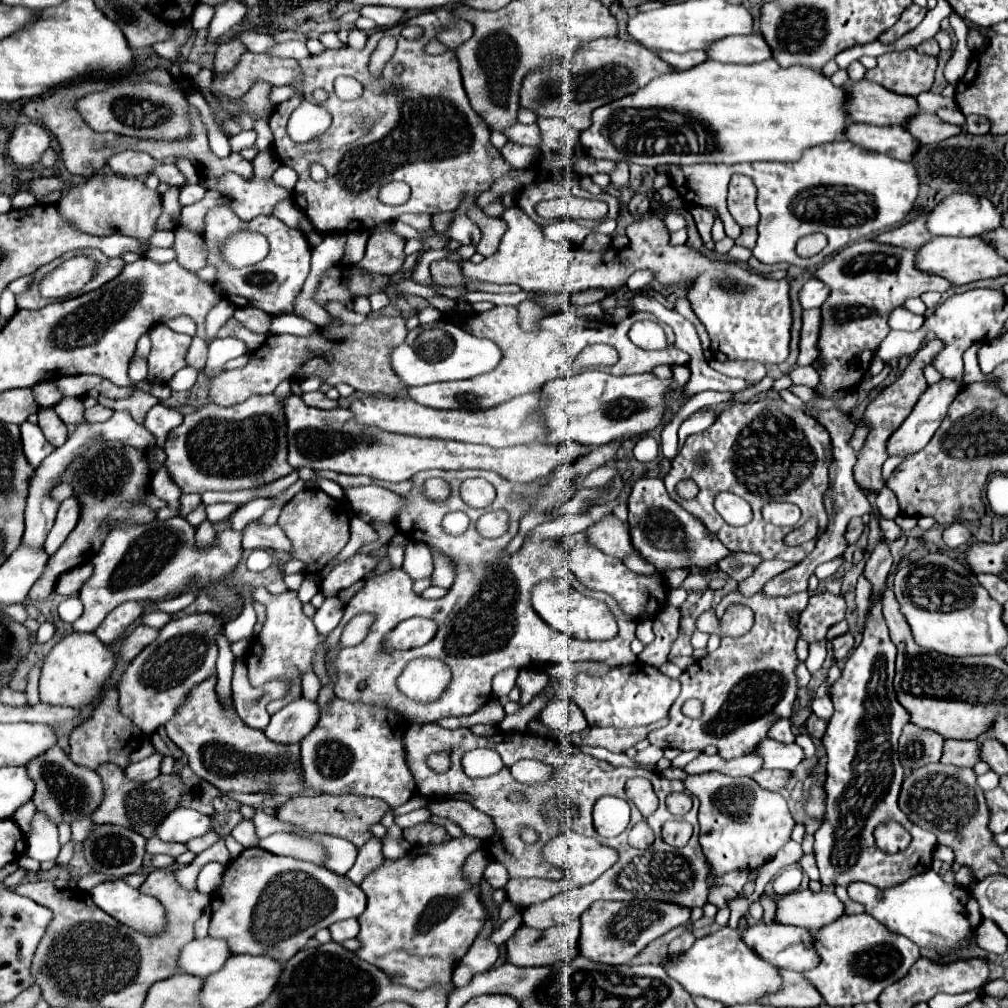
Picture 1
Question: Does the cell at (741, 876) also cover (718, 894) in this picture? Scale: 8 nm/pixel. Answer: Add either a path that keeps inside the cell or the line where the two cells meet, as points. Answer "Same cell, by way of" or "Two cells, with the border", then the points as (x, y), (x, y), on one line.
Two cells, with the border (712, 882), (714, 884), (723, 884), (726, 886), (731, 886), (735, 891), (738, 892)

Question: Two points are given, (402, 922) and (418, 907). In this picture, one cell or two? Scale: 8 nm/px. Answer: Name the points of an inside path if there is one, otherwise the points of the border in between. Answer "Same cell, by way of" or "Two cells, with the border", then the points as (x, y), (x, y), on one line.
Same cell, by way of (412, 918)

